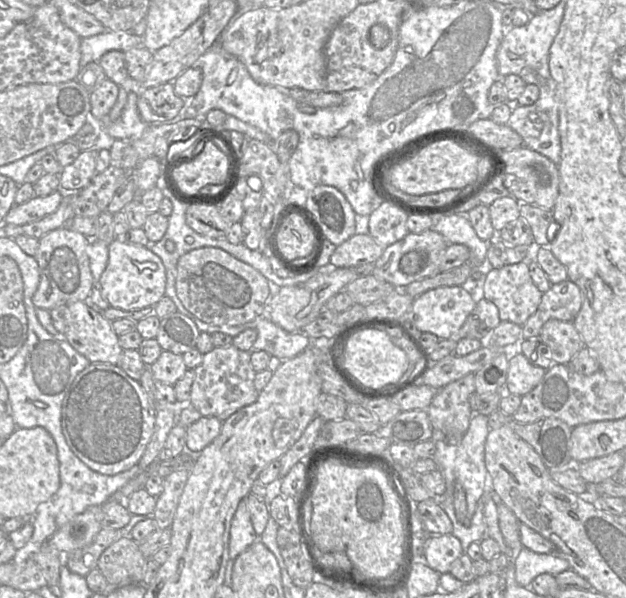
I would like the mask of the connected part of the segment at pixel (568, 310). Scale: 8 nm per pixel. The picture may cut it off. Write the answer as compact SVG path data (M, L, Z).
M569 279L553 284L543 293L536 312L521 326L522 339L537 338L542 326L550 319L572 322L582 306L579 287Z

